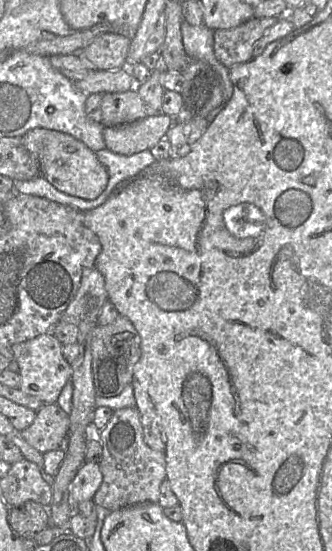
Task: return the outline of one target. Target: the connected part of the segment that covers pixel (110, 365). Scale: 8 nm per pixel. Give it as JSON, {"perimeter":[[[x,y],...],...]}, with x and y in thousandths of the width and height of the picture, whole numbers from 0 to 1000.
{"perimeter":[[[358,572],[343,584],[316,592],[286,592],[274,601],[277,681],[289,719],[346,721],[401,690],[401,672],[386,664],[416,630],[422,610],[398,584]]]}

